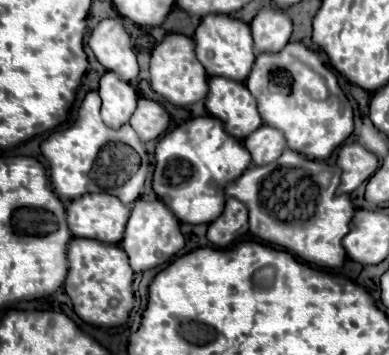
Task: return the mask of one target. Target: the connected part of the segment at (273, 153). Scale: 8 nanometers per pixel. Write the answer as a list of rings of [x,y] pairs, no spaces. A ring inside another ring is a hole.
[[[260,126],[256,132],[252,132],[246,140],[244,146],[248,148],[252,162],[256,166],[272,164],[280,158],[280,152],[286,150],[286,140],[284,134],[272,126]]]

